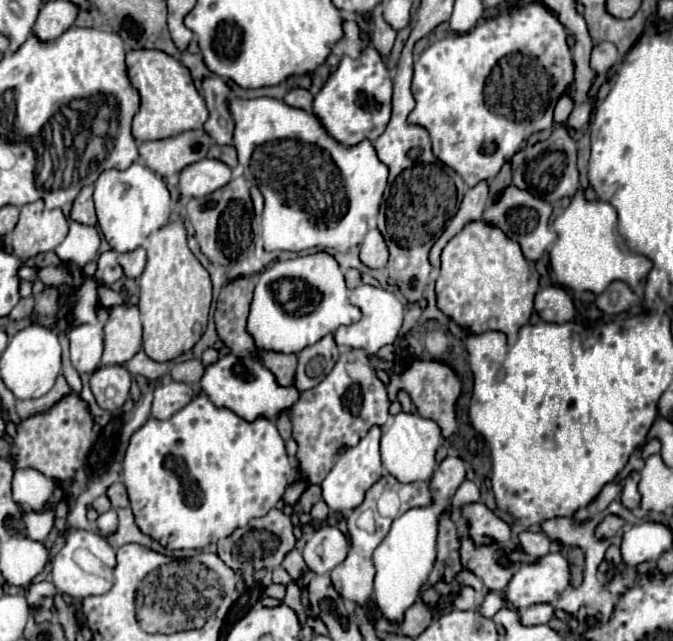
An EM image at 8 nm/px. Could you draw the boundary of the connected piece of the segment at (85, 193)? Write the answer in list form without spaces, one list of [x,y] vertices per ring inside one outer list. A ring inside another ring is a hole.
[[[84,186],[84,188],[80,190],[78,198],[74,200],[72,214],[70,214],[70,218],[72,218],[74,222],[90,224],[90,226],[94,226],[94,224],[96,224],[96,210],[94,210],[92,192],[94,192],[94,186]]]

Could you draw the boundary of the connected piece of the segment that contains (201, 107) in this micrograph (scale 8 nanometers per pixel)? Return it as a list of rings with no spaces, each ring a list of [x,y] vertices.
[[[130,50],[126,54],[126,72],[130,84],[140,92],[140,108],[132,120],[136,142],[164,140],[186,130],[196,130],[208,118],[204,98],[196,92],[188,68],[160,50]]]

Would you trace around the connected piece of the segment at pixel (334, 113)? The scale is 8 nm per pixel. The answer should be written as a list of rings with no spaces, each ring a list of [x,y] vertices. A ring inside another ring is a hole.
[[[366,48],[358,58],[344,56],[330,80],[314,96],[312,112],[340,144],[356,146],[362,140],[374,142],[386,130],[392,112],[392,78],[380,54],[374,48]],[[370,94],[376,94],[376,100],[368,98]]]

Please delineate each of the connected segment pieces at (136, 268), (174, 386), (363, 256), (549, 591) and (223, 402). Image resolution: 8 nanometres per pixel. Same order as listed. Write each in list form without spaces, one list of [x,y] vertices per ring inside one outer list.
[[[136,248],[132,252],[120,254],[118,256],[118,264],[122,266],[126,278],[138,280],[140,274],[144,272],[144,266],[146,266],[146,250],[144,248]]]
[[[168,382],[168,384],[160,384],[154,390],[154,402],[152,402],[152,418],[156,420],[166,420],[168,416],[176,414],[180,408],[184,408],[184,404],[188,404],[188,400],[192,400],[194,390],[190,384],[186,382]]]
[[[372,228],[362,246],[360,246],[360,260],[368,266],[368,268],[386,268],[388,264],[388,246],[384,242],[384,238],[380,236],[378,228]]]
[[[548,552],[534,562],[522,562],[514,572],[504,598],[516,606],[526,608],[532,604],[554,604],[570,582],[568,562],[560,552]]]
[[[226,354],[226,356],[222,356],[216,364],[206,366],[200,386],[216,406],[228,408],[248,422],[254,422],[258,418],[276,420],[276,418],[280,418],[280,414],[284,410],[292,408],[292,404],[300,396],[300,392],[294,386],[280,386],[276,376],[260,362],[258,354],[248,354],[248,356]]]

